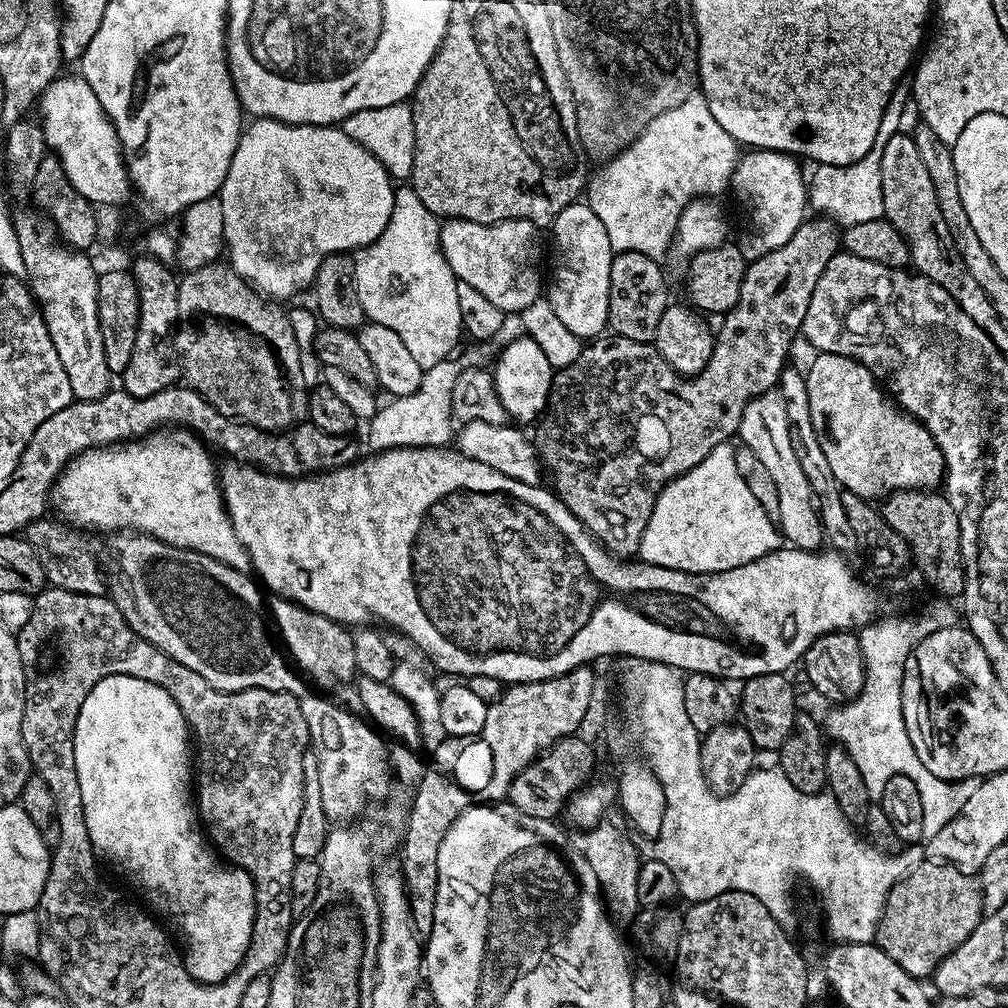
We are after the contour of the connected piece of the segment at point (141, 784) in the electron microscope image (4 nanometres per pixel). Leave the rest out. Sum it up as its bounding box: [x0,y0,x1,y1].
[74,674,256,984]

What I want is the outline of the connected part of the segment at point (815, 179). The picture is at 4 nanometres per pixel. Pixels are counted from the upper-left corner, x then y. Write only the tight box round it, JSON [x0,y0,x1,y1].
[808,76,912,227]

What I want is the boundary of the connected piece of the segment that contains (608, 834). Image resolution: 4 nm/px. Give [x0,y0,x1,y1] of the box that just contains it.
[576,822,641,932]

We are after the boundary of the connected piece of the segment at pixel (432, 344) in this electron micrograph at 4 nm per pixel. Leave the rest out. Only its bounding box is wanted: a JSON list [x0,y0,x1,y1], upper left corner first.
[354,186,465,369]

